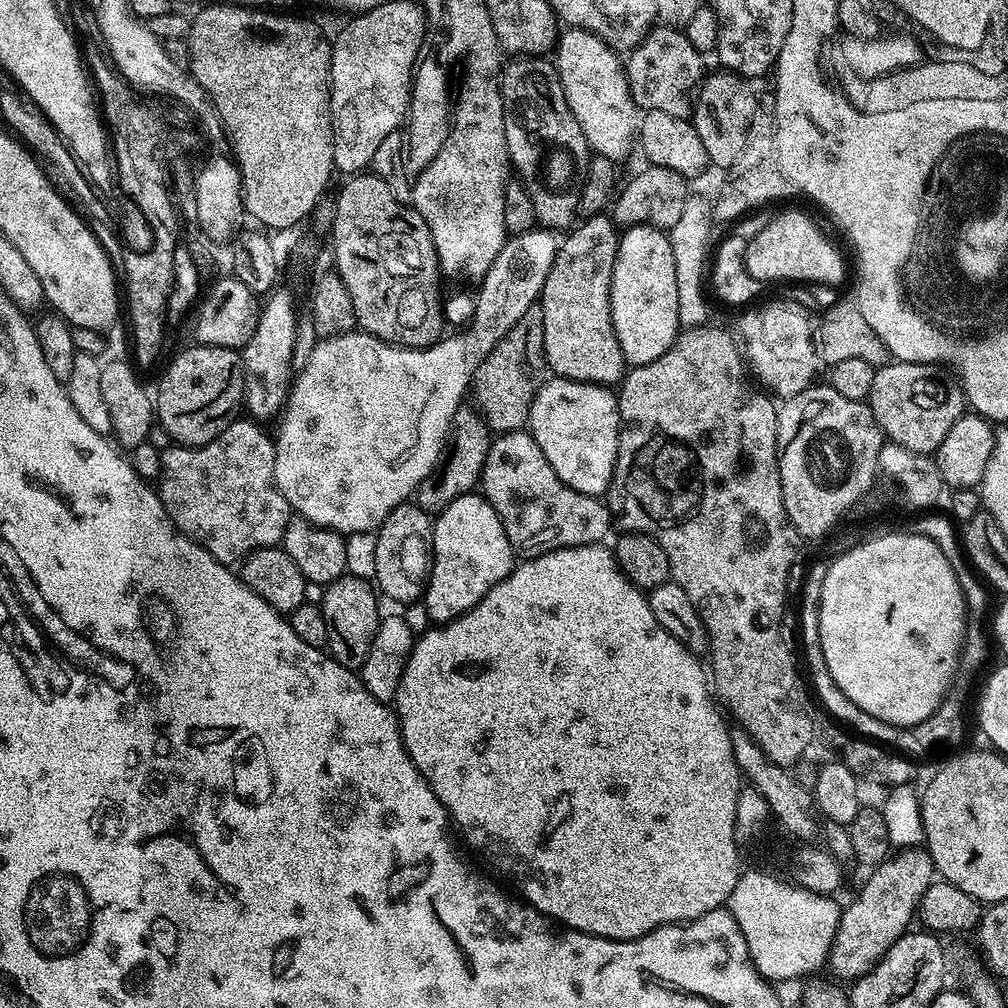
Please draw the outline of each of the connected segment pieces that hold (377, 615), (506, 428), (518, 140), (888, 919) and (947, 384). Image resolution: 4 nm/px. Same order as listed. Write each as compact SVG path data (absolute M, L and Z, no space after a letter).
M349 574L339 576L324 589L324 600L319 605L326 618L327 651L342 666L359 670L370 650L370 642L374 642L376 627L382 619L376 596L377 589L367 579Z
M537 302L522 314L522 318L518 318L518 322L514 322L513 329L478 366L470 392L472 396L476 395L475 407L493 433L515 432L527 425L530 406L549 376L550 369L544 357L542 306Z
M516 58L511 62L503 65L499 78L508 159L515 175L520 175L519 183L530 194L530 202L534 202L537 225L549 230L571 229L580 211L580 191L590 159L582 126L566 102L551 59Z
M901 847L899 850L893 851L886 860L873 867L867 874L868 881L860 888L860 896L856 896L849 902L840 913L840 925L834 934L834 942L832 948L828 951L826 961L827 967L832 967L831 975L839 978L841 981L854 982L859 976L864 976L886 954L886 950L890 950L890 946L894 946L894 942L898 942L898 938L902 938L905 932L909 931L908 924L913 919L917 919L920 911L920 903L926 894L926 890L934 883L934 877L937 875L935 866L928 853L927 847Z
M899 362L885 364L884 367L876 369L874 386L870 386L866 403L868 409L874 414L880 431L891 443L906 446L906 450L914 450L923 456L932 456L935 453L942 438L950 434L950 426L954 426L956 419L965 415L966 412L964 393L959 389L955 375L949 374L939 364L902 364Z

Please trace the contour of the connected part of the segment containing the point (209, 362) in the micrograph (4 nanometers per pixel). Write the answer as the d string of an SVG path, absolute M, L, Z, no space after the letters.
M196 344L180 352L168 364L156 392L154 388L154 416L166 430L169 441L185 448L197 448L222 434L226 426L237 419L244 403L244 365L235 348L219 348L209 344Z

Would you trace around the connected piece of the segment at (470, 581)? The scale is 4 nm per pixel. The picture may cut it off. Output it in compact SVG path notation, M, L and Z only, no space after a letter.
M483 495L454 498L454 502L435 517L432 525L432 573L428 575L428 586L422 597L431 623L446 624L471 610L491 588L512 573L518 560L515 555L494 506L490 506Z

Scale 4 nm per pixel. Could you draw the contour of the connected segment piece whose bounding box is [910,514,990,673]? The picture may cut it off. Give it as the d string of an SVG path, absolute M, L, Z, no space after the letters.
M924 514L921 520L916 520L910 524L911 531L916 532L922 538L930 538L930 542L934 542L934 546L938 546L938 550L942 550L942 554L946 554L946 558L950 562L950 566L954 570L954 574L960 583L960 589L964 595L964 607L966 609L966 627L964 629L964 647L960 654L959 671L976 672L988 660L988 640L990 644L990 636L984 633L984 619L989 619L990 608L988 612L988 595L989 589L982 583L981 577L974 571L969 559L964 554L961 537L958 535L958 528L955 523L947 515L944 516L928 516L932 514Z

